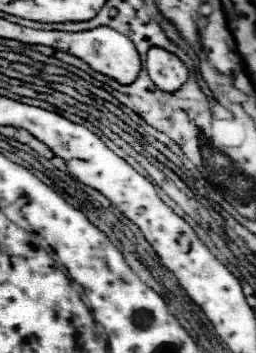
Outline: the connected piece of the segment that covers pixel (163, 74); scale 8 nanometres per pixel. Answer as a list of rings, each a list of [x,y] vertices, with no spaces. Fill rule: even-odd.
[[[153,47],[147,51],[147,73],[153,79],[153,83],[163,91],[177,91],[189,77],[187,67],[181,63],[181,59],[161,47]]]

